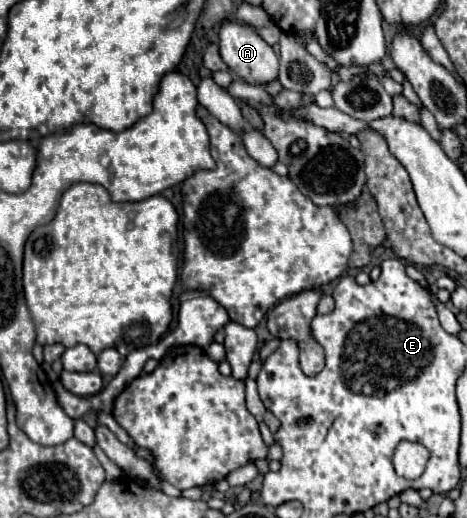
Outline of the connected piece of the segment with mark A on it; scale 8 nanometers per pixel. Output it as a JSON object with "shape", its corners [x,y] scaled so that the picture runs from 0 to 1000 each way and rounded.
{"shape":[[[478,41],[469,52],[469,102],[473,114],[499,133],[512,149],[520,149],[529,160],[576,160],[593,153],[597,137],[597,110],[585,98],[585,91],[537,52],[525,44],[503,44],[503,41]]]}

